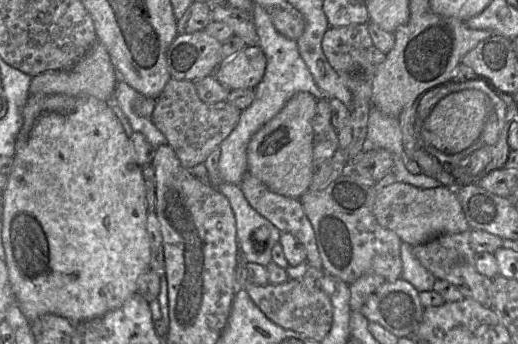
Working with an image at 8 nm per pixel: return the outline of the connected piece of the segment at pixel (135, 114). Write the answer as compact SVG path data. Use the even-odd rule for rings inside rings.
M119 80L112 98L112 103L121 108L132 129L143 134L149 143L157 148L167 144L165 136L152 122L156 100L145 97L124 80Z

